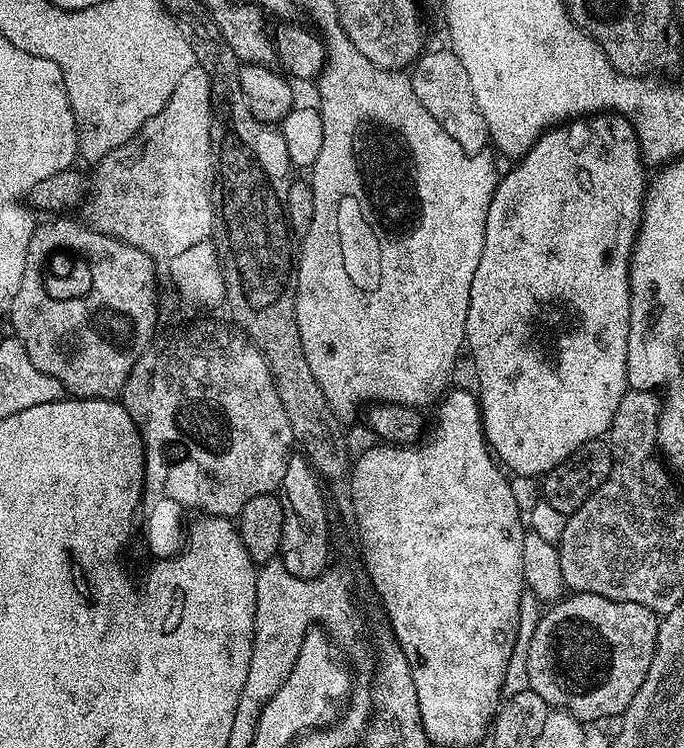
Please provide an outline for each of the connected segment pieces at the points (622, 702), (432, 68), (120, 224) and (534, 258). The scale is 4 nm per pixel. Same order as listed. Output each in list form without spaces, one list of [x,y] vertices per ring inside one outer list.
[[[582,592],[565,595],[563,599],[553,603],[549,608],[552,609],[537,622],[536,629],[533,630],[532,637],[528,640],[527,687],[534,694],[538,694],[538,698],[545,700],[549,709],[568,712],[574,719],[581,722],[589,722],[588,720],[608,720],[611,716],[616,716],[616,718],[623,717],[624,712],[630,706],[630,702],[634,702],[634,696],[638,694],[642,682],[646,682],[650,664],[654,662],[654,650],[656,649],[656,639],[658,638],[657,614],[646,606],[636,605],[634,602],[612,601],[610,598],[600,597],[598,594]]]
[[[447,47],[440,48],[437,52],[427,52],[415,61],[410,72],[416,100],[426,106],[430,118],[434,118],[434,122],[438,122],[438,126],[442,126],[442,130],[446,130],[446,134],[450,134],[450,138],[454,138],[454,142],[462,146],[462,150],[473,154],[483,153],[490,144],[488,127],[486,118],[482,118],[482,110],[478,110],[474,90],[470,90],[470,78],[466,78],[466,69]]]
[[[193,66],[184,71],[182,82],[174,86],[174,94],[164,101],[158,114],[144,123],[125,144],[112,148],[95,161],[96,173],[90,176],[90,191],[82,204],[87,227],[142,250],[156,262],[171,262],[188,247],[209,239],[214,232],[214,196],[208,193],[210,165],[214,160],[211,125],[210,82],[199,66]]]
[[[615,114],[605,115],[603,118],[573,118],[559,126],[553,126],[541,135],[525,156],[519,157],[517,168],[512,168],[508,173],[499,177],[496,192],[492,195],[490,210],[486,214],[486,242],[482,250],[482,259],[478,261],[478,270],[474,270],[474,282],[470,282],[470,306],[466,314],[466,348],[476,364],[476,383],[478,385],[478,403],[480,406],[480,418],[484,421],[484,439],[497,461],[509,473],[517,472],[520,476],[543,477],[544,473],[554,470],[568,456],[572,456],[580,447],[591,440],[599,440],[609,431],[614,414],[618,410],[618,404],[622,402],[624,393],[629,391],[628,371],[626,370],[626,358],[628,357],[628,335],[630,334],[630,282],[628,281],[628,266],[630,263],[630,252],[620,241],[620,227],[624,224],[624,207],[627,204],[643,205],[646,195],[646,176],[644,180],[644,164],[640,161],[642,145],[632,126],[632,121],[625,120],[623,116]]]

